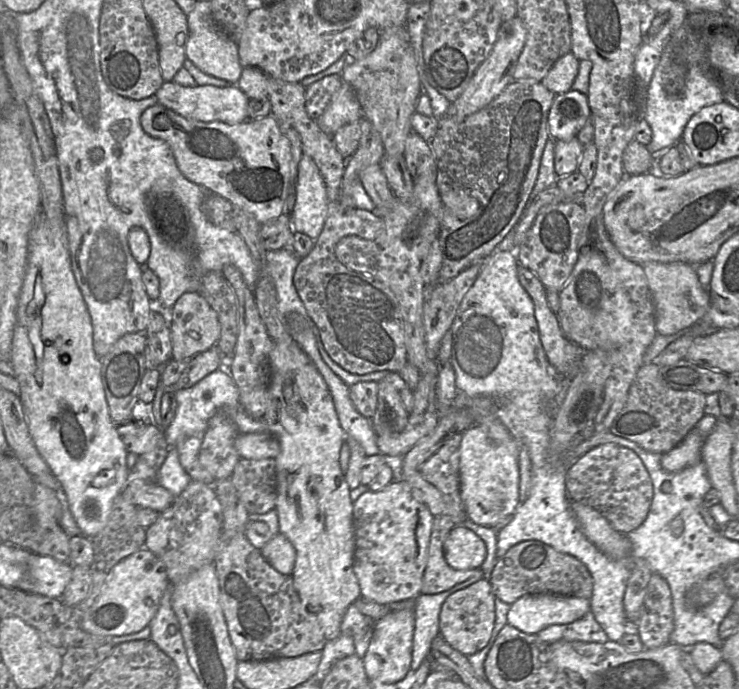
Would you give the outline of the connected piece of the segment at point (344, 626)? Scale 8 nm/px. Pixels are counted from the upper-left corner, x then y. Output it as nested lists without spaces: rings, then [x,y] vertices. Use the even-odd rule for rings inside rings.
[[[351,604],[341,623],[341,634],[347,634],[354,640],[355,654],[363,658],[368,650],[375,620],[362,614],[355,604]]]

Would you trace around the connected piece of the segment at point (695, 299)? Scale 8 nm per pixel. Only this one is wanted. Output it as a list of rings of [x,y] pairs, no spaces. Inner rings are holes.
[[[682,262],[643,264],[655,310],[657,334],[672,335],[697,324],[709,307],[708,289],[702,286],[696,273],[696,265]]]

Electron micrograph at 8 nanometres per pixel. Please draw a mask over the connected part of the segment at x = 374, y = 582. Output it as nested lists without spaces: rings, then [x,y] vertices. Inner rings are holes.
[[[402,479],[380,491],[368,490],[353,502],[353,568],[363,597],[388,606],[421,594],[433,520],[428,507],[413,497],[410,485]]]

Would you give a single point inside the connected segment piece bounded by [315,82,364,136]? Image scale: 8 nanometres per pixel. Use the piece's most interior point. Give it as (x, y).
(344, 108)

